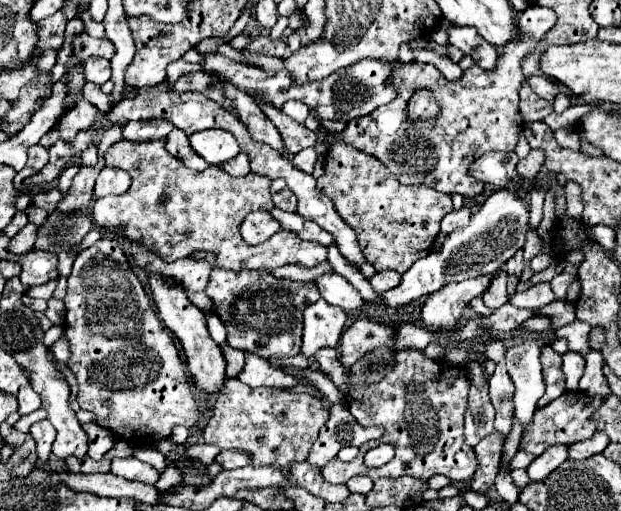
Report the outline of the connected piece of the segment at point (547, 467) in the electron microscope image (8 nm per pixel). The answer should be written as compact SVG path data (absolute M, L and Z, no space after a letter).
M551 446L547 452L535 458L527 468L529 480L537 482L537 480L543 480L547 474L551 474L561 462L567 460L567 448L569 446Z

